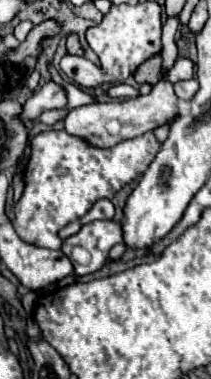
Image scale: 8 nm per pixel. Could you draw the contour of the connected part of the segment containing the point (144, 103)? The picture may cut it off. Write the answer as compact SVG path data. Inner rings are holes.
M166 17L164 27L162 27L162 77L154 85L154 89L148 95L140 95L136 99L126 99L126 101L110 101L110 103L94 103L94 105L84 105L72 109L66 119L64 119L64 129L76 137L82 137L90 141L96 147L112 147L124 139L132 139L138 135L144 135L146 131L152 131L160 125L172 123L180 111L178 111L178 97L172 89L172 83L168 81L168 71L178 58L178 48L176 46L176 31L178 31L178 17Z

